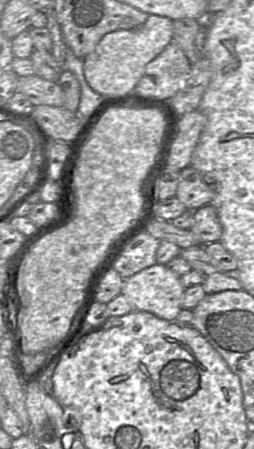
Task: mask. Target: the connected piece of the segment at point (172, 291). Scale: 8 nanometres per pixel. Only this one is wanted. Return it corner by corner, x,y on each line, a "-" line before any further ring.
154,264
124,279
121,293
138,311
176,321
184,292
181,276
163,264

